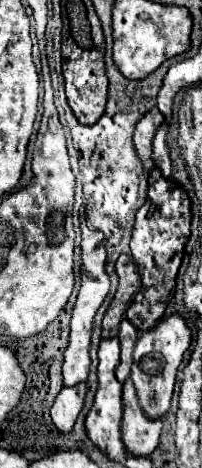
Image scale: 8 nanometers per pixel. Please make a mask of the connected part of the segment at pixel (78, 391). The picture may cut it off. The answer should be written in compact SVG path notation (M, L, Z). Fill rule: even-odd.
M81 382L79 386L71 386L71 388L63 388L53 406L51 406L51 418L53 424L61 430L61 432L71 432L75 426L75 420L83 408L83 400L87 394L87 384Z

